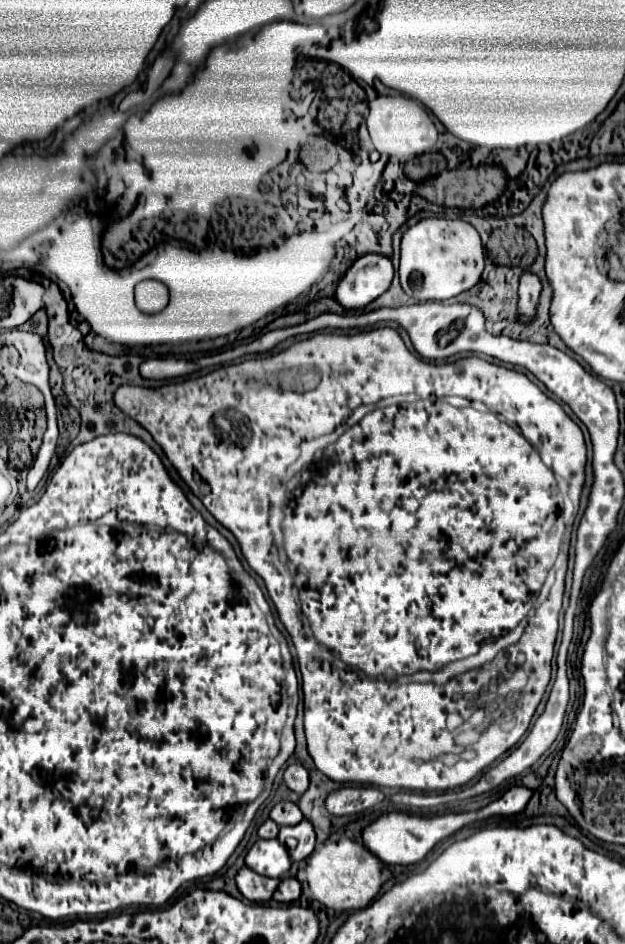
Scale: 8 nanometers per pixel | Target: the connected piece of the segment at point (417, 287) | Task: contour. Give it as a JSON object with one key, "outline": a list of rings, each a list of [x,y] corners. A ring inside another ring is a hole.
{"outline":[[[423,218],[411,224],[401,238],[401,288],[417,302],[449,300],[465,290],[471,290],[481,280],[485,258],[485,248],[473,224],[465,220]]]}

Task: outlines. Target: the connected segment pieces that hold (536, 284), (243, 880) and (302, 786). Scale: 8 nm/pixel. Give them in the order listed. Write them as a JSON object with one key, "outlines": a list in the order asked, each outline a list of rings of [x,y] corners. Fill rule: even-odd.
{"outlines":[[[[525,270],[519,280],[519,316],[525,324],[531,322],[535,316],[539,292],[541,292],[539,278],[531,270]]],[[[243,866],[237,876],[237,886],[239,886],[239,892],[251,900],[251,902],[259,902],[259,900],[269,900],[277,888],[277,884],[281,882],[279,878],[265,878],[261,874],[255,874],[251,868]]],[[[301,764],[287,766],[287,770],[283,774],[283,780],[297,794],[303,794],[307,790],[307,786],[309,786],[309,774],[307,774],[307,770]]]]}

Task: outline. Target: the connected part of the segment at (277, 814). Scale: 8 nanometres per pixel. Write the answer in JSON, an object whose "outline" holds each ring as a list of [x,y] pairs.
{"outline":[[[279,802],[271,810],[271,820],[277,826],[293,826],[293,824],[299,824],[303,820],[303,814],[297,808],[297,804],[293,804],[293,802]]]}

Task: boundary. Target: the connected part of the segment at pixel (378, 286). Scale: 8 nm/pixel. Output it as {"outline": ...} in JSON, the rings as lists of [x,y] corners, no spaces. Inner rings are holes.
{"outline":[[[383,254],[359,256],[337,284],[335,298],[347,308],[363,308],[381,296],[393,278],[393,264]]]}

